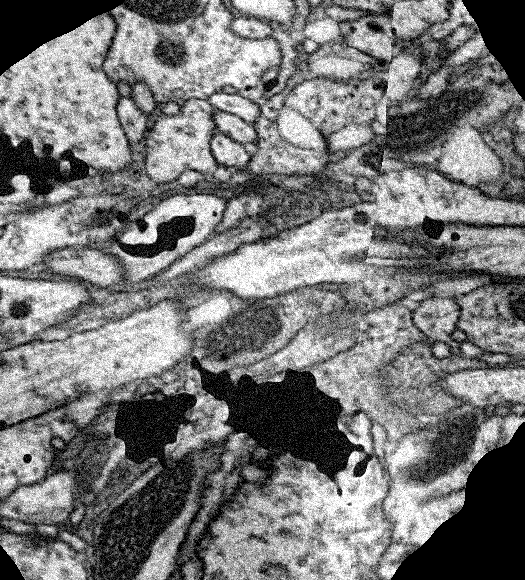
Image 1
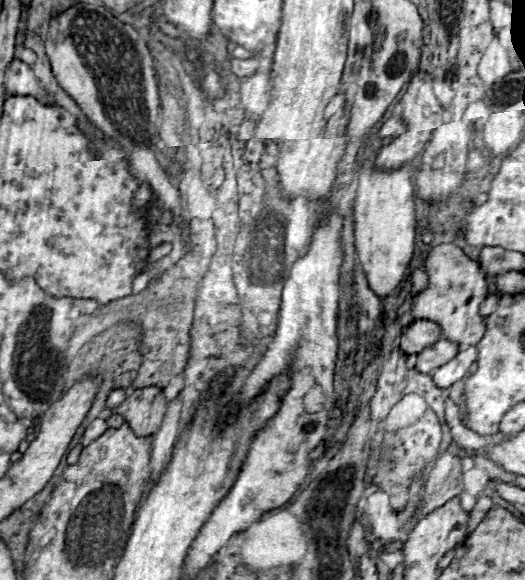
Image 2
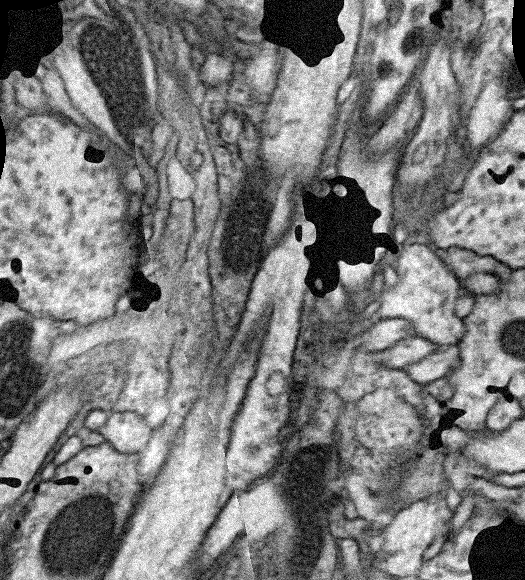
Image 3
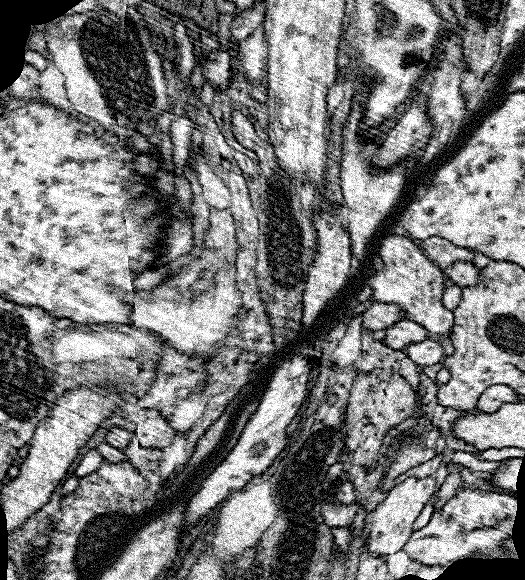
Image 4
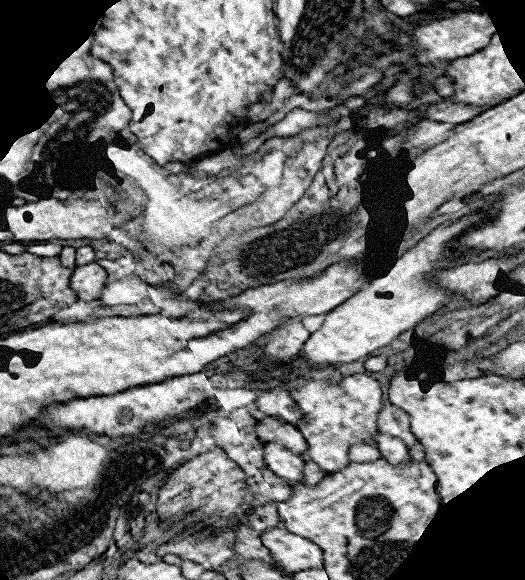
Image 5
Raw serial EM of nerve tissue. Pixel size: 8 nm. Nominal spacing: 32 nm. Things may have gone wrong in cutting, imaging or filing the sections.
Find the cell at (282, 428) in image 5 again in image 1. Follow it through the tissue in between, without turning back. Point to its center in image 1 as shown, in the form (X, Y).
(243, 132)

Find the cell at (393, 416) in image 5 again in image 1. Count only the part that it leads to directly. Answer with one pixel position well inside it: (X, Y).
(135, 125)

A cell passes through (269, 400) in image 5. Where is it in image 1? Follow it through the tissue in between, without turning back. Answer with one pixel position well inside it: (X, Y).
(228, 153)

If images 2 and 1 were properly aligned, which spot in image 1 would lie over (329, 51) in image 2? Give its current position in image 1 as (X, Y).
(3, 373)

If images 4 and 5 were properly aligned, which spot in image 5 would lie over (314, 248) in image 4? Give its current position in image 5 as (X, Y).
(303, 280)

